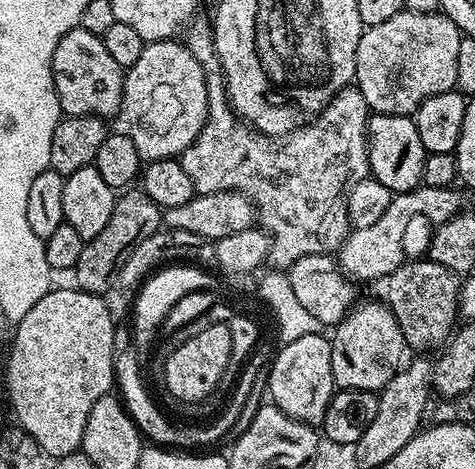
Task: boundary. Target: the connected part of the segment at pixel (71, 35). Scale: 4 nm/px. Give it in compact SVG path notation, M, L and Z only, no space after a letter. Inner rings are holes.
M75 27L65 35L55 46L55 54L51 58L51 70L53 71L53 85L59 98L59 106L65 116L99 116L102 118L116 117L121 111L121 99L123 98L123 88L126 69L111 58L107 51L104 39L95 34L87 34L87 30Z

